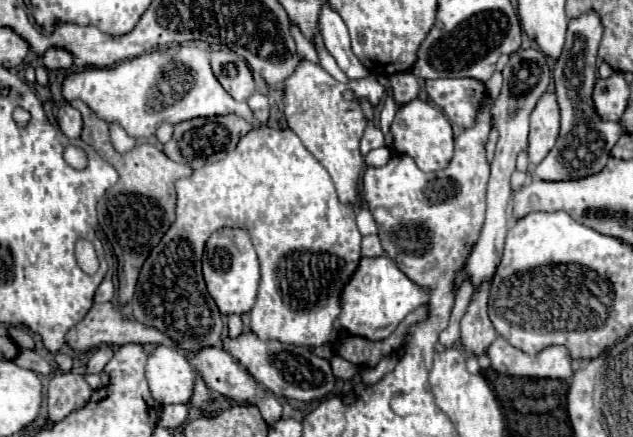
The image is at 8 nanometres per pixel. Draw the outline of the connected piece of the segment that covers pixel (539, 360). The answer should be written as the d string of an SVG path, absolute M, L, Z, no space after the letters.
M497 337L487 349L491 367L495 371L517 375L517 377L551 377L551 379L571 379L573 357L565 345L551 345L537 355L527 355L503 337Z

